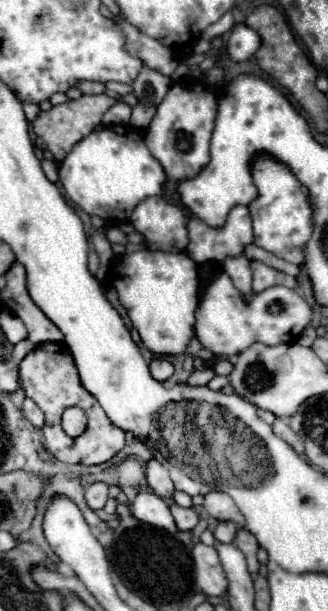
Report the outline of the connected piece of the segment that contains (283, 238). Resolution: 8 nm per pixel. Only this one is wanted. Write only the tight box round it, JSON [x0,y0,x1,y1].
[248,156,312,266]

